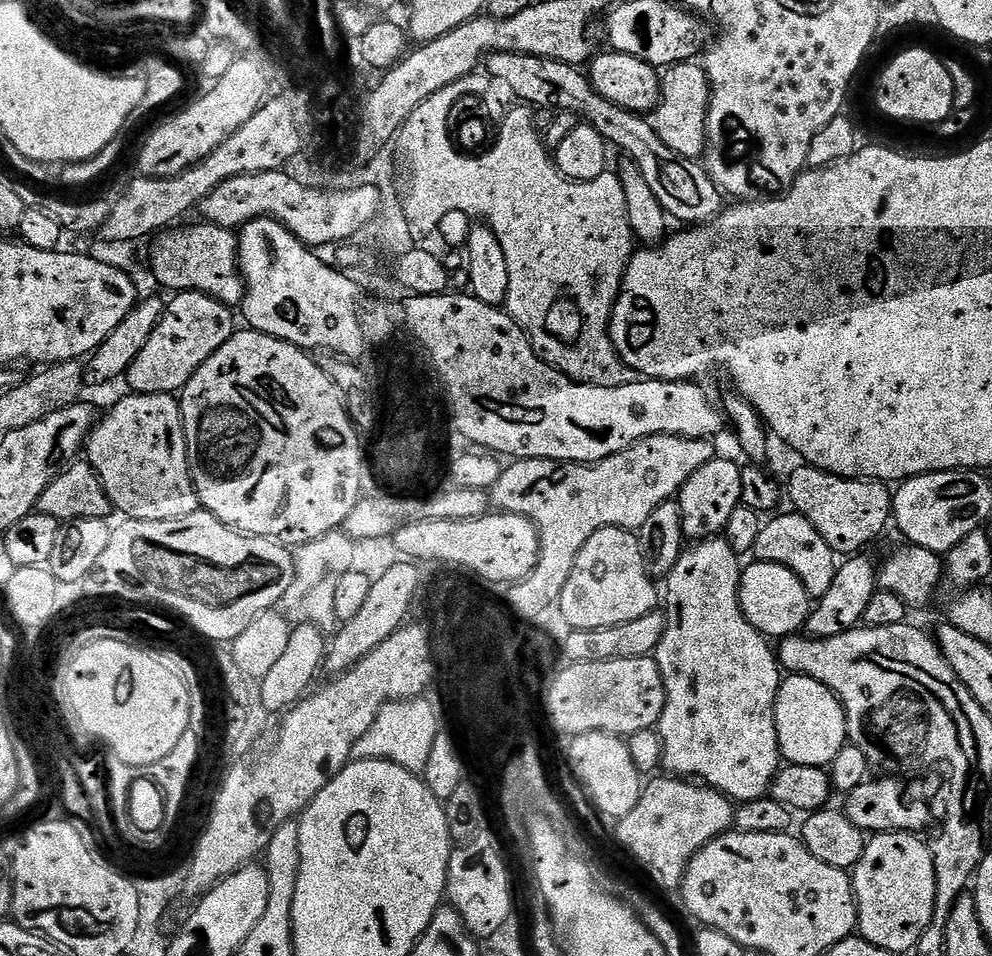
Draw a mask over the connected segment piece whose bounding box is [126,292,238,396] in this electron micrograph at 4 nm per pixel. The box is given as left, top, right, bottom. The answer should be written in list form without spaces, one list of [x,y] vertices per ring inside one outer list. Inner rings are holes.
[[[178,292],[171,299],[167,301],[164,317],[127,370],[126,381],[133,393],[163,396],[179,393],[188,385],[192,375],[237,331],[238,320],[236,324],[233,309],[213,296],[201,292]]]

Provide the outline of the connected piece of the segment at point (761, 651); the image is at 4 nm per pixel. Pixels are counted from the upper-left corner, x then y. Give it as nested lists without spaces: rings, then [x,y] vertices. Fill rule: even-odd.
[[[709,538],[699,542],[692,542],[683,549],[682,555],[670,574],[666,578],[668,584],[662,588],[662,604],[666,609],[664,633],[656,646],[654,659],[658,670],[662,674],[664,683],[665,702],[660,715],[658,733],[660,735],[660,762],[665,773],[677,778],[695,778],[707,787],[716,788],[733,802],[757,800],[768,796],[772,779],[782,767],[780,743],[776,734],[776,691],[780,688],[782,669],[778,663],[777,653],[769,641],[742,614],[740,609],[740,574],[742,564],[739,564],[737,552],[728,545],[723,538]]]

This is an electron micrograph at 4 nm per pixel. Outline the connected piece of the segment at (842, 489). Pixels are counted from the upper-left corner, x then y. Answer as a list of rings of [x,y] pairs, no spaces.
[[[799,466],[792,472],[792,477],[786,484],[786,496],[792,499],[792,504],[799,515],[804,516],[826,538],[826,542],[831,546],[833,552],[837,554],[856,554],[883,530],[889,527],[892,520],[892,497],[887,483],[878,480],[847,480],[841,476],[835,476],[829,472],[823,472],[811,466]]]

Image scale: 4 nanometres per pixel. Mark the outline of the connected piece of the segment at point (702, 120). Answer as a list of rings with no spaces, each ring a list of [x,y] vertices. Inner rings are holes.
[[[696,62],[673,64],[671,68],[663,69],[660,81],[660,103],[655,112],[651,113],[652,129],[678,154],[696,158],[704,151],[704,131],[708,117],[708,99],[712,89],[708,83],[708,75],[703,67]]]

